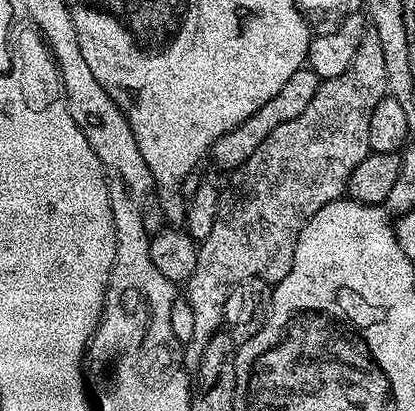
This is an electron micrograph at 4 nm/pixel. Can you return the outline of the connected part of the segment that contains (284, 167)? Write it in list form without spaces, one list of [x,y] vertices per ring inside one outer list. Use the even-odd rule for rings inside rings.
[[[366,31],[359,43],[359,51],[355,51],[355,59],[343,75],[335,75],[335,79],[321,82],[319,91],[315,91],[315,99],[307,103],[307,108],[291,123],[283,123],[283,127],[275,127],[259,147],[255,147],[255,155],[247,159],[239,168],[232,170],[229,186],[220,190],[217,214],[210,234],[200,242],[197,251],[195,271],[187,282],[187,296],[191,303],[191,311],[195,311],[195,335],[184,342],[183,360],[186,369],[197,371],[203,359],[204,348],[218,331],[225,320],[225,304],[229,293],[239,283],[258,277],[270,283],[276,283],[291,271],[295,259],[295,247],[299,243],[299,235],[303,227],[327,203],[342,200],[346,196],[352,172],[371,152],[369,132],[371,131],[371,115],[375,107],[389,92],[386,60],[383,59],[383,48],[378,35],[374,31]]]

